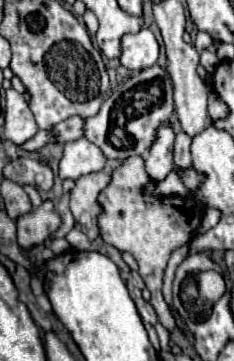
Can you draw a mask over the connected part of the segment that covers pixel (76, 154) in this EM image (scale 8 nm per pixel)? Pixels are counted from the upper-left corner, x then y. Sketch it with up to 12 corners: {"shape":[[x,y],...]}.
{"shape":[[88,139],[64,145],[60,179],[102,171],[104,153]]}

